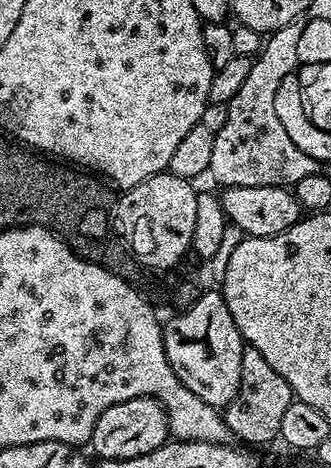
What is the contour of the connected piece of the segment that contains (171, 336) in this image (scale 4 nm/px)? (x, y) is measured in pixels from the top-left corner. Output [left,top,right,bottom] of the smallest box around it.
[163,292,246,408]

